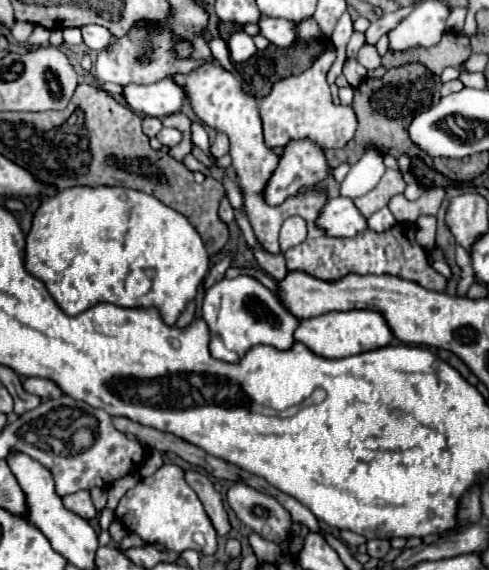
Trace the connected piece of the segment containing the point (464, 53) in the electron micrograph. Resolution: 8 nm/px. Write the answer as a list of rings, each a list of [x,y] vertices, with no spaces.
[[[446,32],[442,40],[430,48],[410,48],[404,52],[388,50],[382,56],[382,74],[390,68],[402,66],[406,62],[422,62],[432,74],[442,74],[444,68],[454,66],[458,68],[462,62],[466,62],[472,54],[470,40],[460,32]]]

